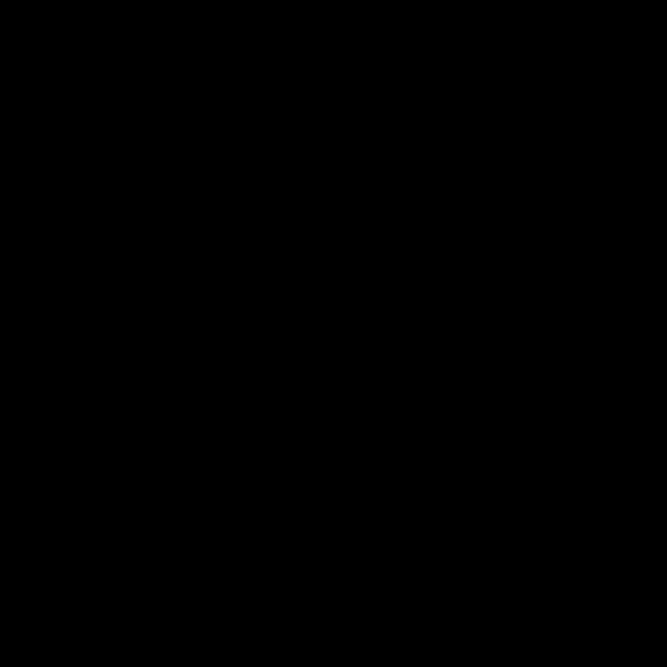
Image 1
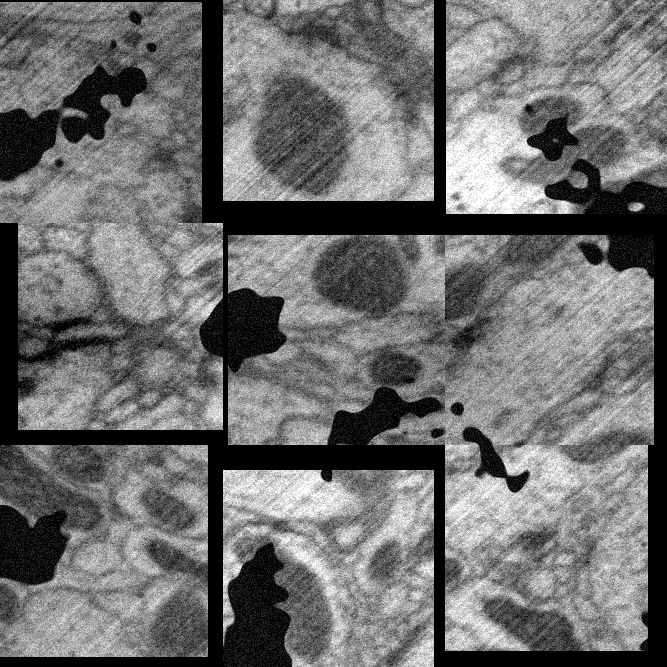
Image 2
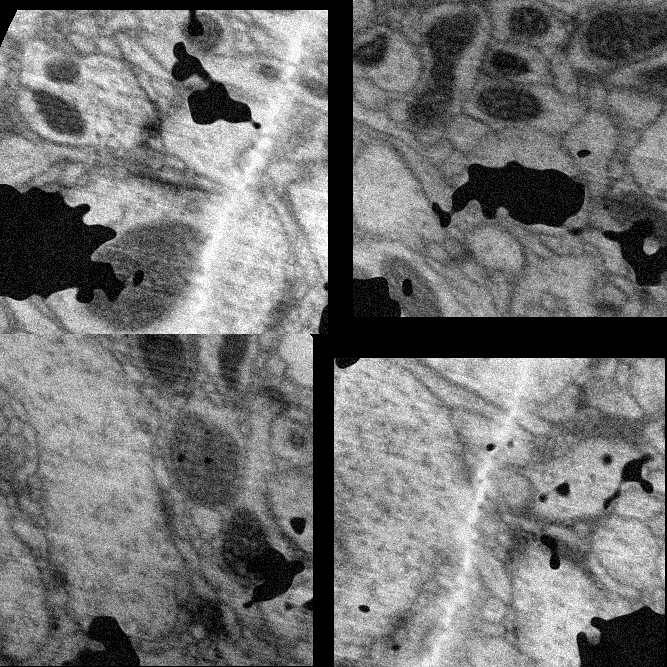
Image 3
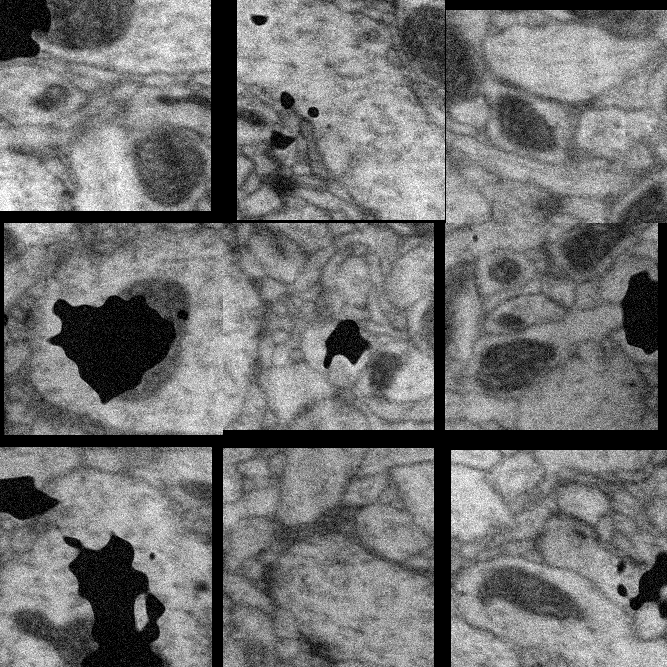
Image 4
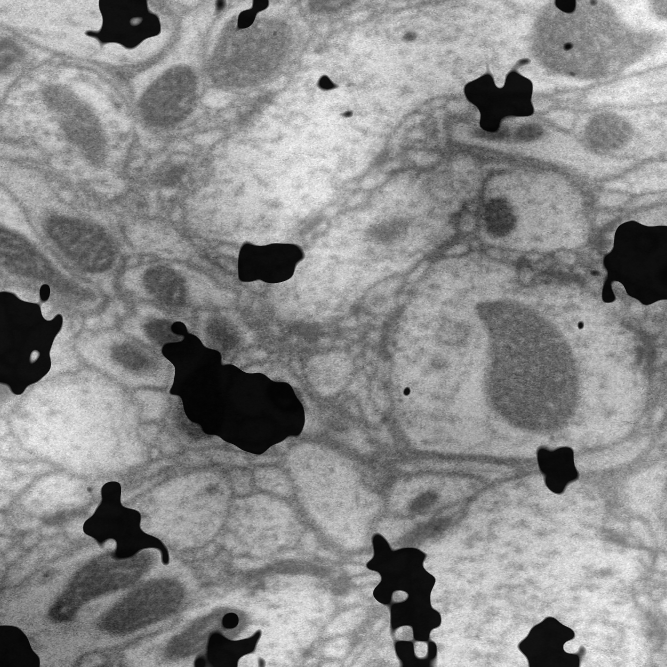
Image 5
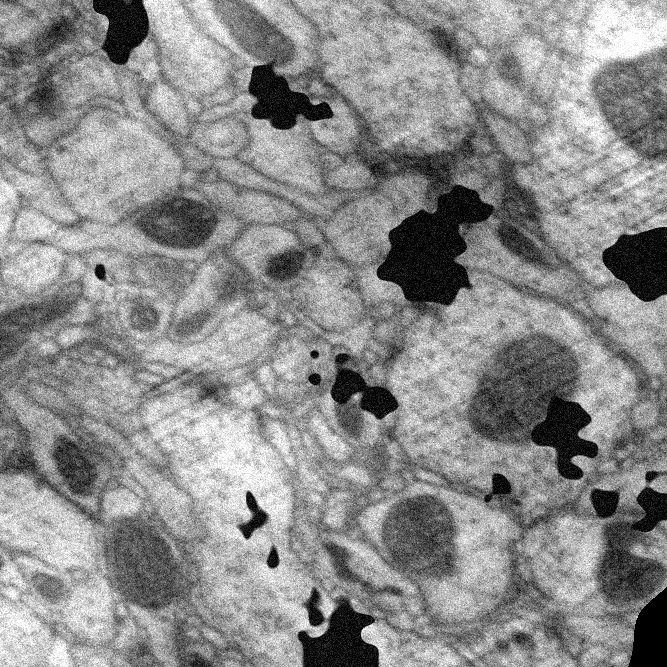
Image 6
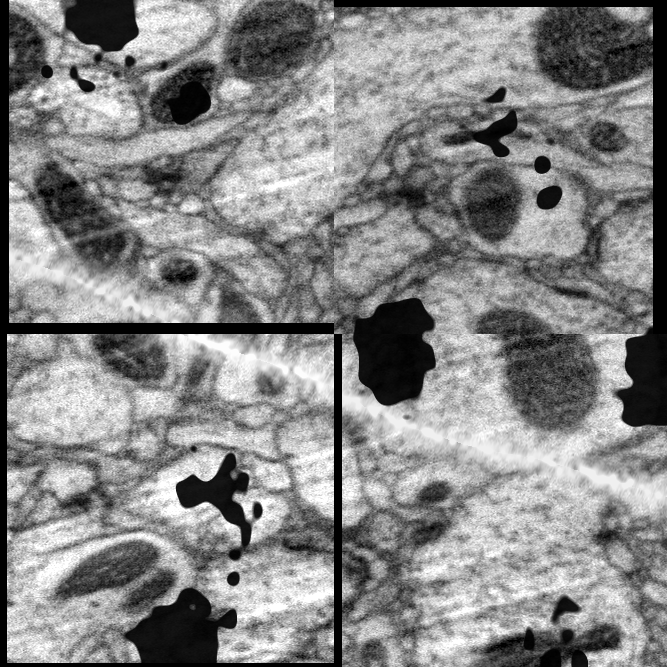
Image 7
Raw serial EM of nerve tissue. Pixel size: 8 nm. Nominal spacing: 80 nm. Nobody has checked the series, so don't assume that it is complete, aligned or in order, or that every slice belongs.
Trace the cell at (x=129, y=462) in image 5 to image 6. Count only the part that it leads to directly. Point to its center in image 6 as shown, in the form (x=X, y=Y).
(x=109, y=163)

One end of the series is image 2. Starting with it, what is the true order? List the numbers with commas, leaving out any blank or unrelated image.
2, 5, 3, 7, 4, 6

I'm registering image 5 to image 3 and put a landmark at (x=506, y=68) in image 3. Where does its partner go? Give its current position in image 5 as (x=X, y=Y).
(x=156, y=332)

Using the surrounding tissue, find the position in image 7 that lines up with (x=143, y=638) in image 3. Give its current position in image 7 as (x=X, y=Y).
(x=227, y=223)

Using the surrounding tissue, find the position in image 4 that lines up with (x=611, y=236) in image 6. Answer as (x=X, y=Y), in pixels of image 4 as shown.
(x=98, y=525)

